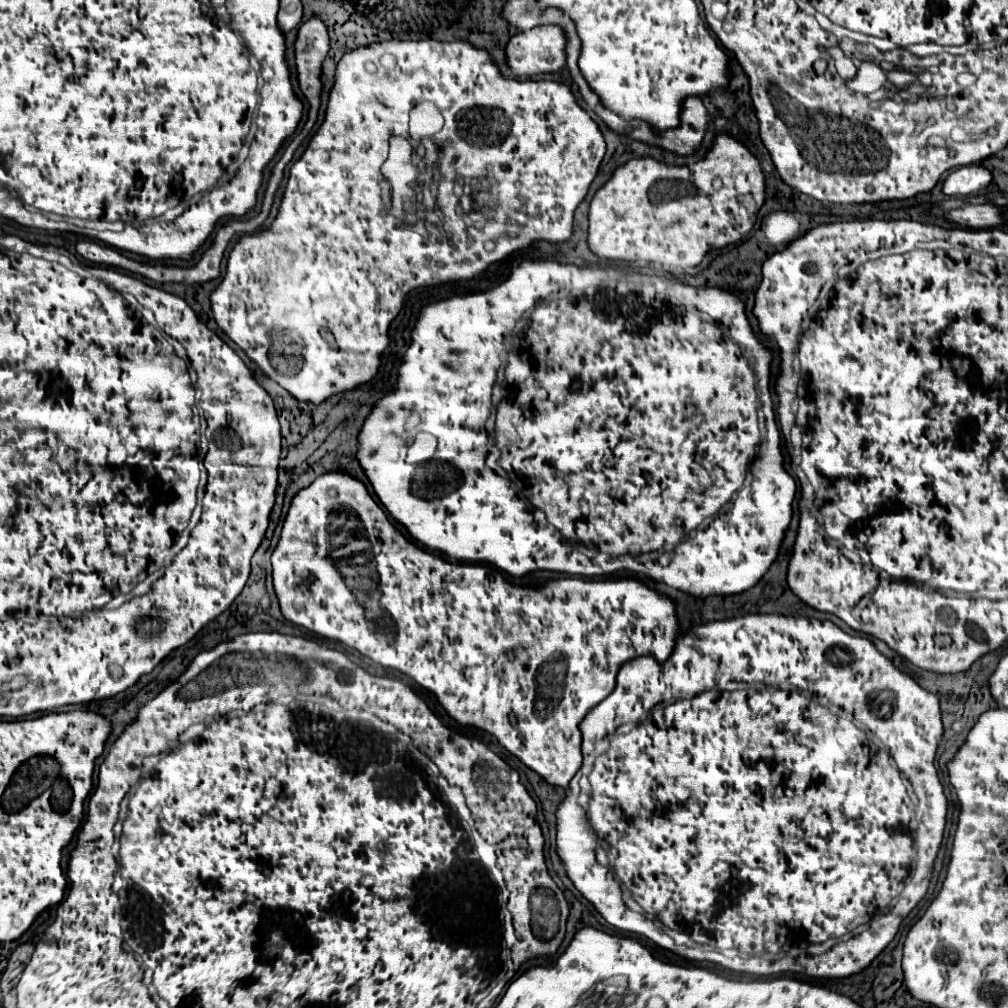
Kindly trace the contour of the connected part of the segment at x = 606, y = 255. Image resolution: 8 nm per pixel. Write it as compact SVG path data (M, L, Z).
M718 135L706 157L694 165L670 167L644 157L618 167L610 181L596 191L590 203L588 243L600 259L648 261L674 271L692 269L704 259L710 247L726 247L740 241L752 229L762 203L764 175L756 157L730 135Z

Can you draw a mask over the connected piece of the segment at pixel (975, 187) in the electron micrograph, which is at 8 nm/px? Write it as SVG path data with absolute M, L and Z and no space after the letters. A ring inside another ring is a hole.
M968 165L952 171L944 181L944 195L970 195L986 189L992 181L992 173L980 165Z

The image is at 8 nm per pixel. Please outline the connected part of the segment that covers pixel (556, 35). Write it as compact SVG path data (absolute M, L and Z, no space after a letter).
M542 25L514 35L506 45L506 63L512 77L556 73L564 67L566 39L560 27Z

